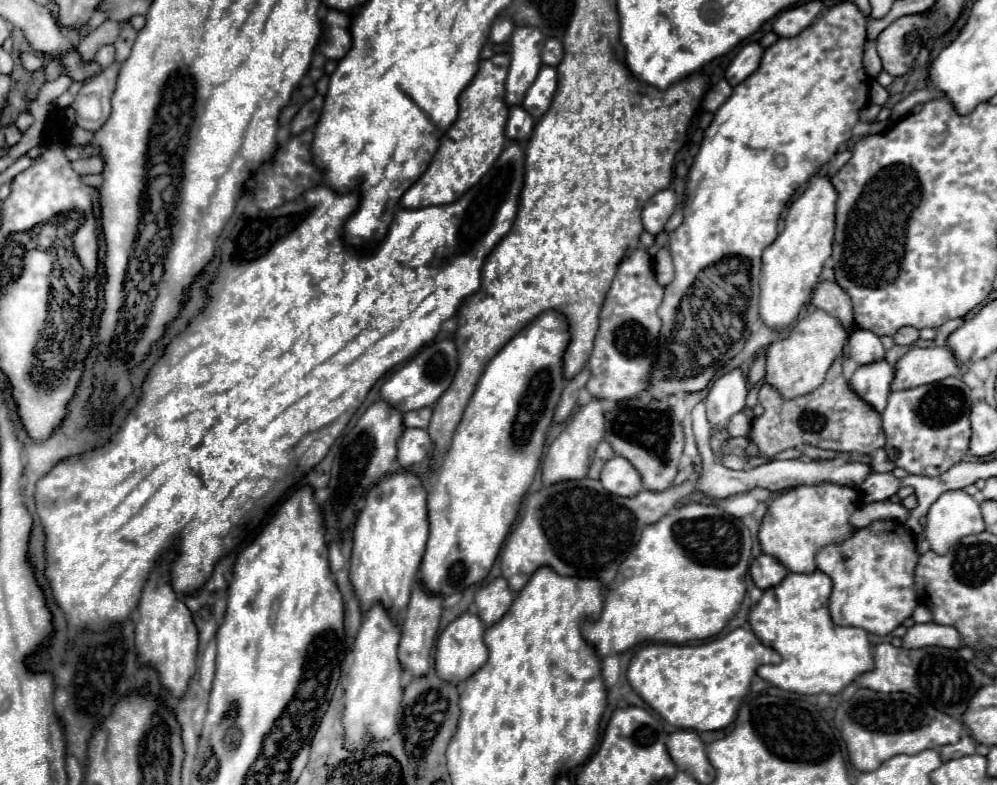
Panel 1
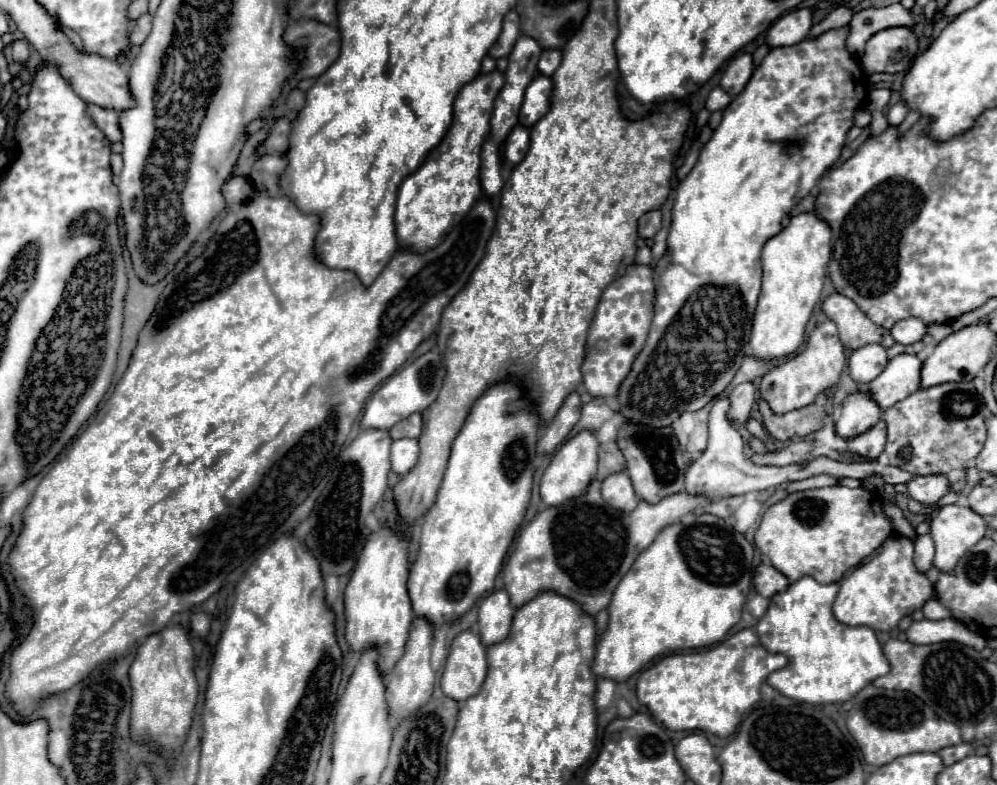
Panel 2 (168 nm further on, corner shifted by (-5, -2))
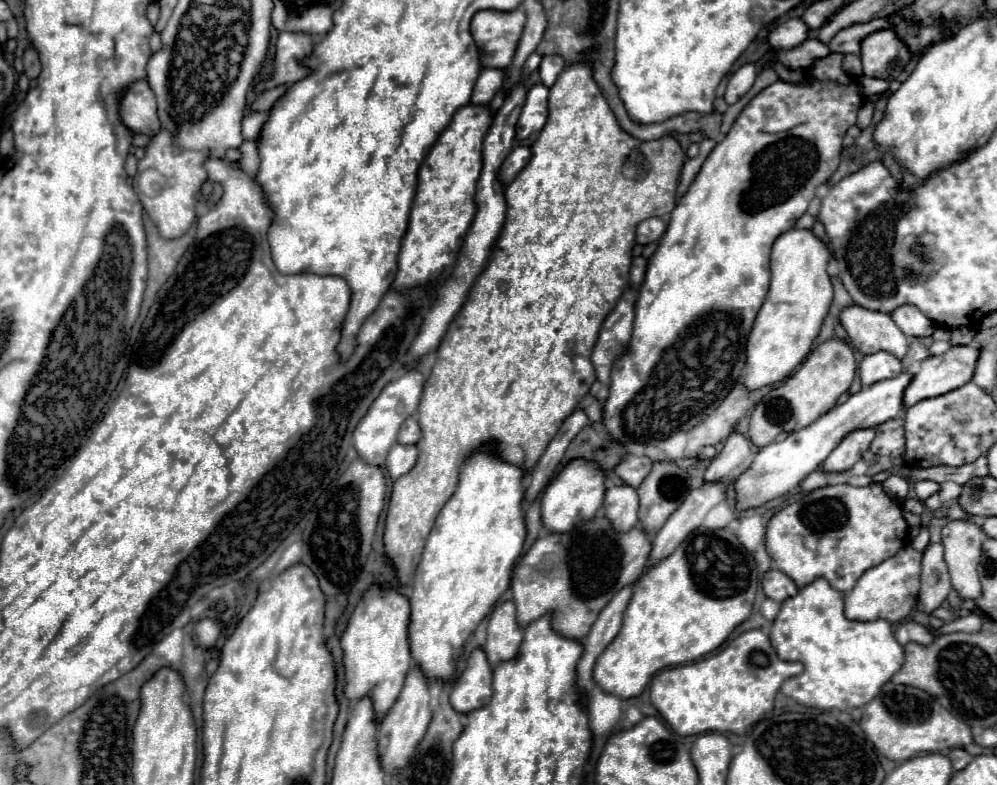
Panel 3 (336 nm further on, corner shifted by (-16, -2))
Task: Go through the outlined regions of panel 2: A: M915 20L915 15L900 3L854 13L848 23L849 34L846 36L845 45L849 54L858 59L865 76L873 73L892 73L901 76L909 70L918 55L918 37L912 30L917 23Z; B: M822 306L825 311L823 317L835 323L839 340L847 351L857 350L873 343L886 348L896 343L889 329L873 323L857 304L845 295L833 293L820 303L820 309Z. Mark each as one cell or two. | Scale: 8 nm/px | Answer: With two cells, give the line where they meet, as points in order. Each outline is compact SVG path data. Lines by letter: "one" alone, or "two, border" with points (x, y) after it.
A: two, border (911, 30), (906, 26), (890, 26), (879, 30), (864, 44), (862, 55), (858, 59)
B: one

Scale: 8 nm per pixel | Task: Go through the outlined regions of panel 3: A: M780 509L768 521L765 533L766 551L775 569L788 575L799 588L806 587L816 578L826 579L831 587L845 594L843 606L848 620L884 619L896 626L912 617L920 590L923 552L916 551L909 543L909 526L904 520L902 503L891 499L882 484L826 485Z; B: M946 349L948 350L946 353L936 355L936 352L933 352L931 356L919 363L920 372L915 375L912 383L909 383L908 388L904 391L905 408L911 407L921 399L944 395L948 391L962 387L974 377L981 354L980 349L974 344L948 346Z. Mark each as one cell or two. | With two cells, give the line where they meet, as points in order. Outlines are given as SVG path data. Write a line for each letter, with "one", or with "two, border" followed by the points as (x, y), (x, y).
A: two, border (908, 542), (891, 556), (871, 566), (845, 594)
B: one

